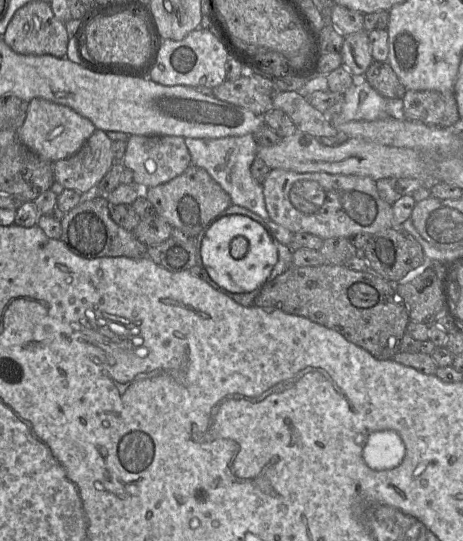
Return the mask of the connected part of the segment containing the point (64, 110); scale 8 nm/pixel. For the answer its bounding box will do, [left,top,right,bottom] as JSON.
[16,98,96,162]

